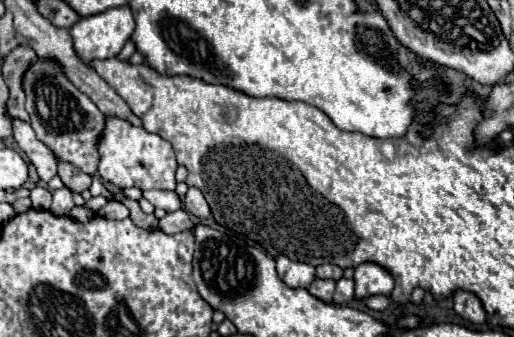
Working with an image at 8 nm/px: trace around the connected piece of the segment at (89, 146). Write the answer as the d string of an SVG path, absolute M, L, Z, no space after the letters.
M37 60L37 64L25 74L23 90L27 94L25 110L29 112L31 126L55 160L69 162L85 174L95 176L99 164L97 142L103 132L105 114L63 76L63 70L53 60Z

